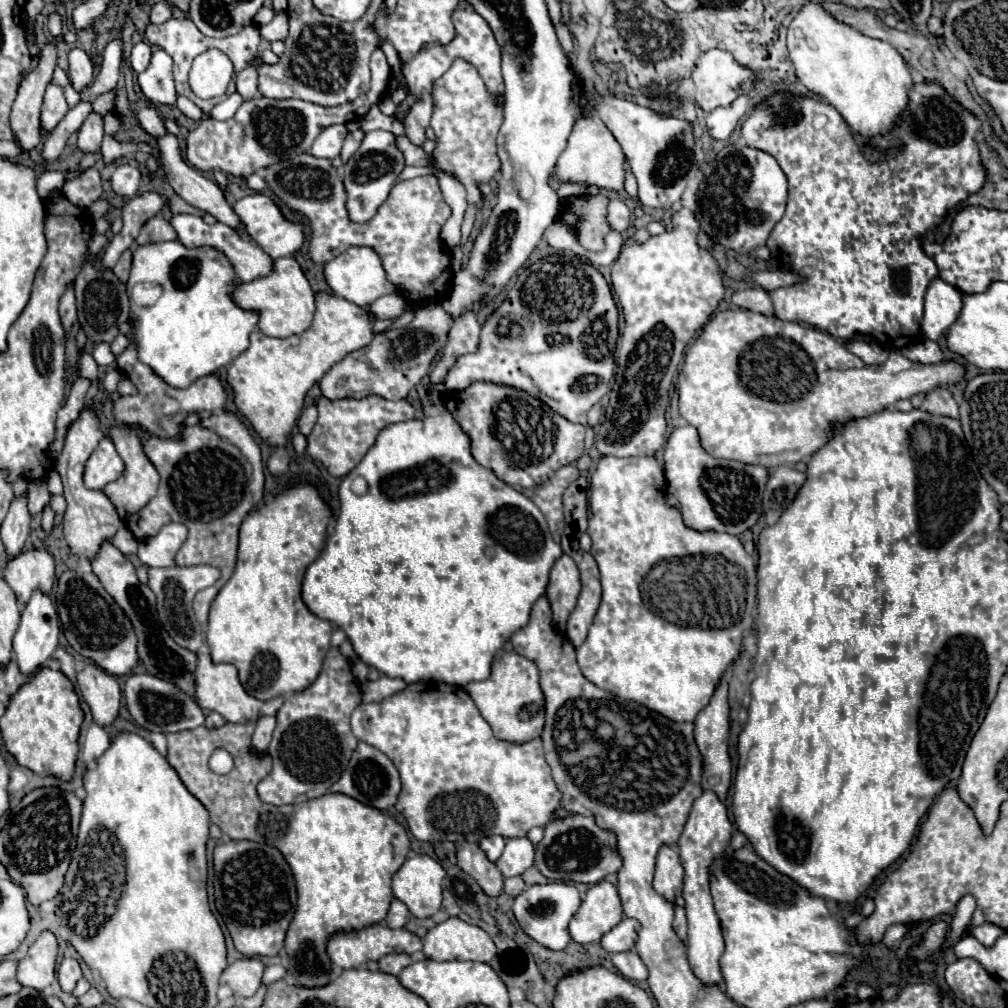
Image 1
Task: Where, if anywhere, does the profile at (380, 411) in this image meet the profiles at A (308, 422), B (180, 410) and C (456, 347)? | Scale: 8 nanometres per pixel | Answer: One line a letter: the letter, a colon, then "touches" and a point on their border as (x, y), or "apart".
A: touches (316, 419)
B: apart
C: apart

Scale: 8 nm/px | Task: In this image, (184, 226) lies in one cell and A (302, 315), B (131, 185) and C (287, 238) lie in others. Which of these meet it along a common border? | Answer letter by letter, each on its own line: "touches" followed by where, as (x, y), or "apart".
A: touches (260, 277)
B: apart
C: touches (261, 248)

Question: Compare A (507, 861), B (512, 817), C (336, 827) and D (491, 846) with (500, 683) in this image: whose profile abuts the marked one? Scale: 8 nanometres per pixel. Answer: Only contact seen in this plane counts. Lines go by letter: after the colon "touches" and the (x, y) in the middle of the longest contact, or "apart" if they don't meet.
A: apart
B: touches (491, 726)
C: apart
D: apart

